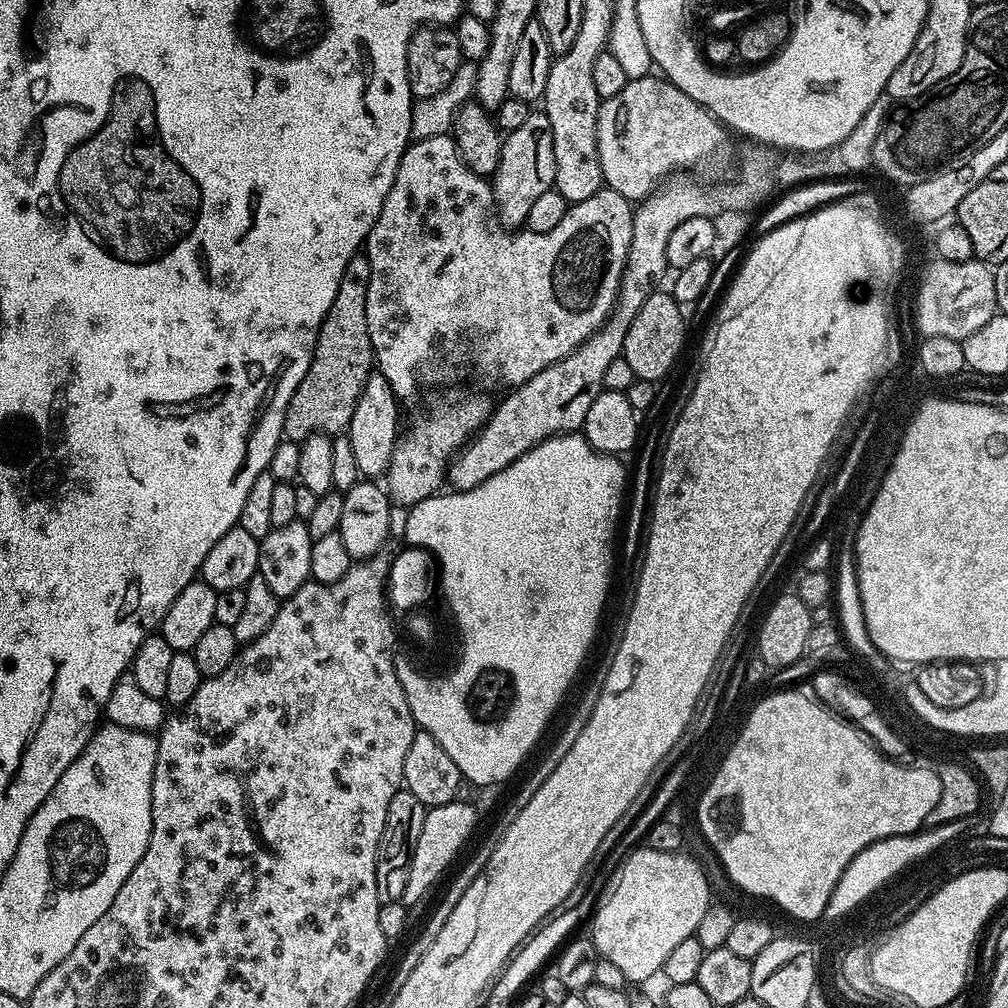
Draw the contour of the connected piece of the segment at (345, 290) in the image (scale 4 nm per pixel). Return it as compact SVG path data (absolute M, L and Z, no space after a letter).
M357 254L346 266L338 294L320 327L314 358L306 378L300 380L284 419L284 436L302 442L315 432L340 434L354 418L354 406L374 371L370 330L366 326L366 290L370 290L370 262L367 255Z

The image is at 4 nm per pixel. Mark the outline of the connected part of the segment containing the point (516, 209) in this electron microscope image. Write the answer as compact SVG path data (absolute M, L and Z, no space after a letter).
M543 110L533 111L518 126L518 130L507 133L500 146L500 161L491 177L494 212L501 224L509 229L527 221L532 203L546 190L554 187L556 171L554 170L554 138L550 130L550 118L546 118Z

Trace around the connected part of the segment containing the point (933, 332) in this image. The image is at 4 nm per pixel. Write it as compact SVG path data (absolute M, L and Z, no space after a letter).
M975 258L962 262L937 259L935 263L929 266L928 273L920 284L920 293L916 296L916 324L920 327L919 335L963 342L970 334L986 326L986 322L990 322L992 316L997 315L996 277L989 265Z

